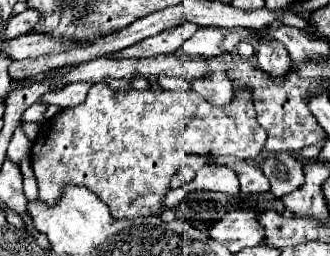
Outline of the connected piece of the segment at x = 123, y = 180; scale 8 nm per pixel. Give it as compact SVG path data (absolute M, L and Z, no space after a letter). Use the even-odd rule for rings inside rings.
M105 82L91 86L87 100L79 106L65 108L53 118L45 120L33 140L31 162L39 182L39 198L43 202L57 202L67 182L87 186L111 210L113 218L139 218L157 216L163 208L163 198L169 192L171 176L181 170L183 156L235 156L241 160L255 160L263 154L265 130L255 120L253 96L249 88L237 88L227 106L213 106L193 90L111 90Z

